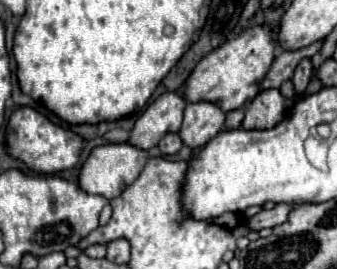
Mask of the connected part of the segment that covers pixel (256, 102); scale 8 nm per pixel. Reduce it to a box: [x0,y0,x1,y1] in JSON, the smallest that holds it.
[242,89,288,129]

